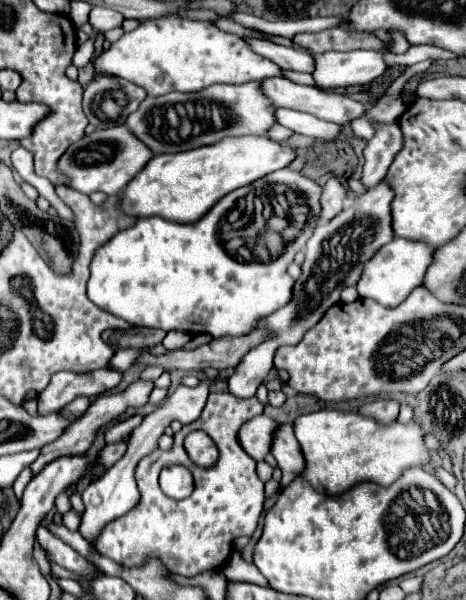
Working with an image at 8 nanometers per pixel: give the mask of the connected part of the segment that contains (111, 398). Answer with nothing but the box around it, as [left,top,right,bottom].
[30,382,152,474]

